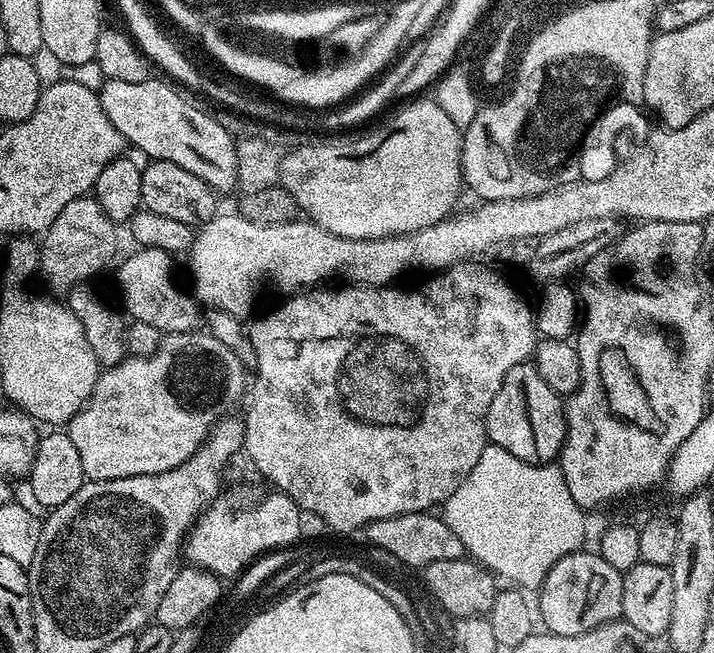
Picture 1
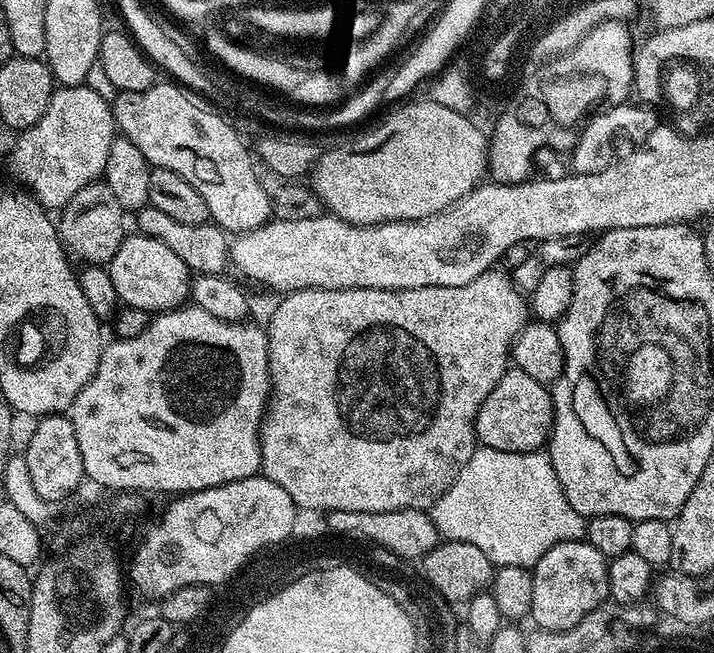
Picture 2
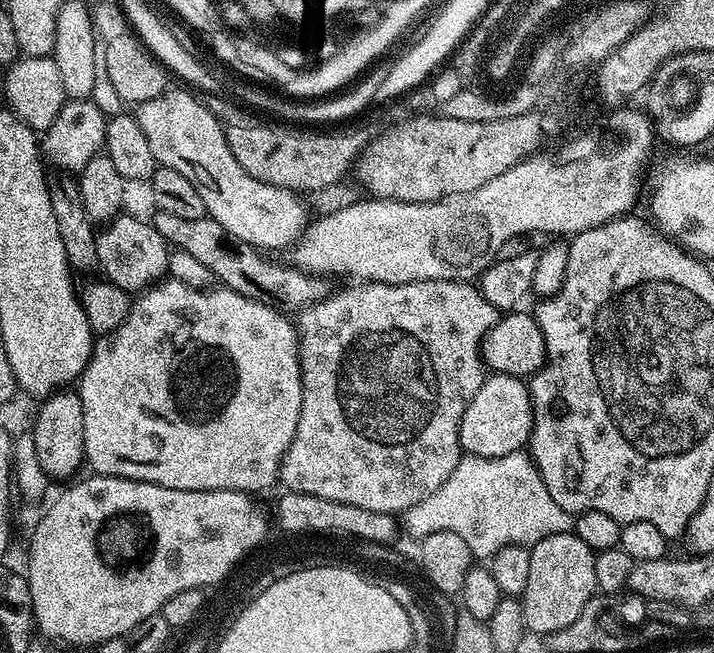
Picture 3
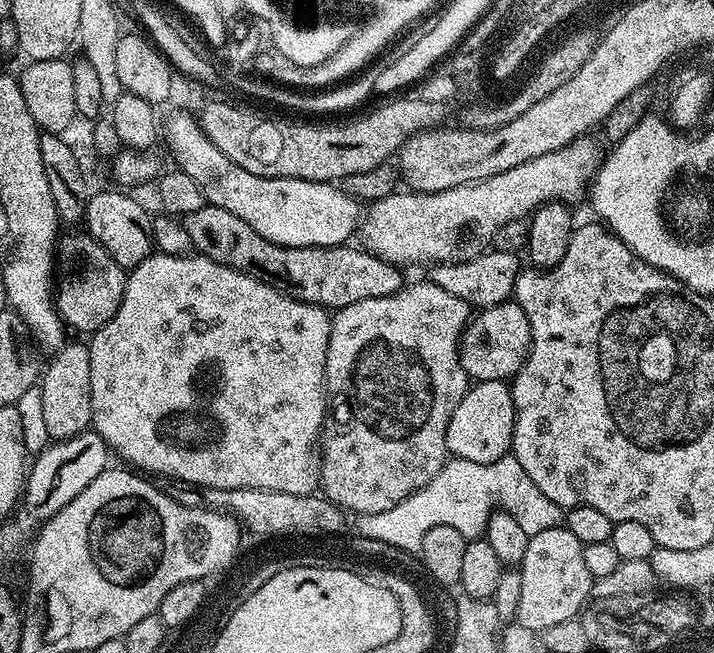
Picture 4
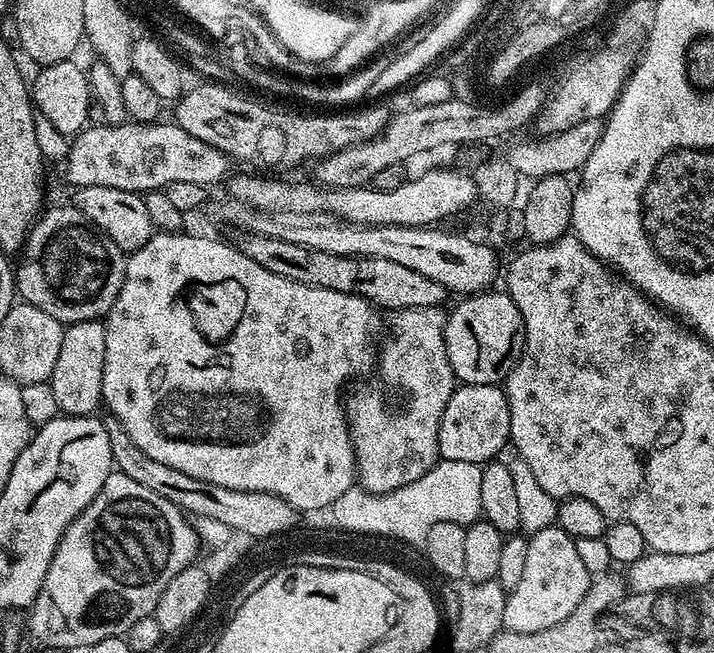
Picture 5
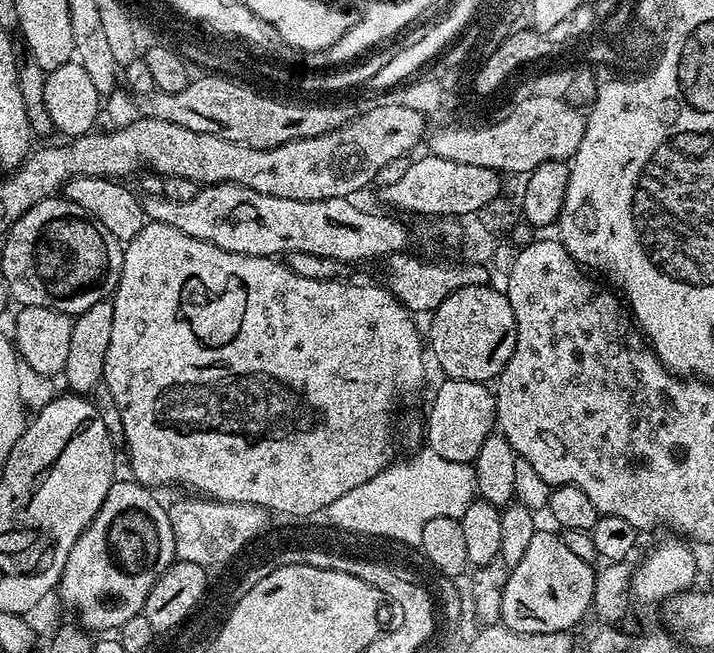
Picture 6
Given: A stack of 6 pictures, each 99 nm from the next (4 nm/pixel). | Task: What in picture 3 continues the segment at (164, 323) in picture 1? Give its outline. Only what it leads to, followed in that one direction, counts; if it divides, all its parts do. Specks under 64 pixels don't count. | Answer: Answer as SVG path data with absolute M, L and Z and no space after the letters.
M119 214L99 229L96 253L100 263L99 271L111 284L130 294L139 294L167 273L170 245L147 219L139 220L136 216Z

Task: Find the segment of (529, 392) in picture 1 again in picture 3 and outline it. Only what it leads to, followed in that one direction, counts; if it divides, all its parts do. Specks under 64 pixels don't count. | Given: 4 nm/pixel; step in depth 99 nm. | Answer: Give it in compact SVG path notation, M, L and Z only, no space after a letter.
M493 373L485 377L478 392L467 404L459 424L461 449L471 456L505 457L521 451L532 430L532 400L527 383L519 376Z

